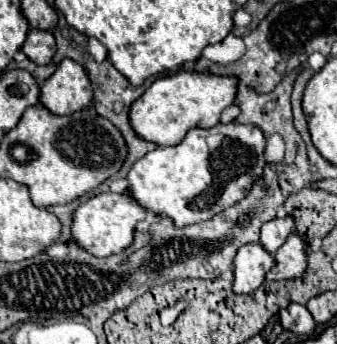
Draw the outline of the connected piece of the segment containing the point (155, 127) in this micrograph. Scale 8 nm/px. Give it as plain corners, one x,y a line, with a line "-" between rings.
180,71
176,75
156,79
138,99
132,103
128,117
136,135
156,145
178,145
190,127
214,127
220,113
232,105
236,95
236,79
216,77
208,73

